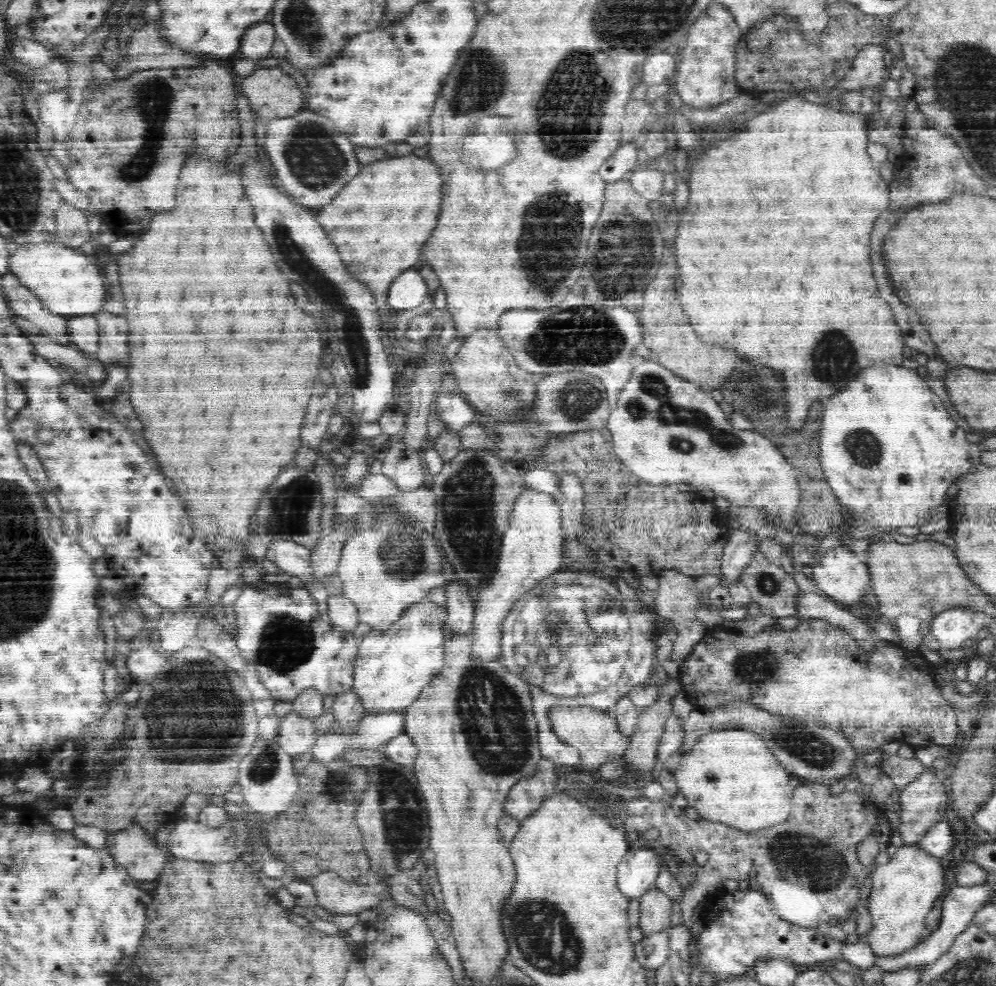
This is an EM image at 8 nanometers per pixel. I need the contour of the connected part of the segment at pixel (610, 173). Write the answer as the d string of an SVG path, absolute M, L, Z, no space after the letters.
M636 138L626 142L621 141L612 152L612 156L608 156L604 164L601 164L600 176L603 176L607 182L612 182L635 169L638 150L640 146L637 145Z

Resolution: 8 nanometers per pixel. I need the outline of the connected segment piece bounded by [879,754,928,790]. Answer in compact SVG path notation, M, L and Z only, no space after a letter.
M897 754L884 757L879 766L893 780L895 788L900 790L928 769L918 757L902 758Z

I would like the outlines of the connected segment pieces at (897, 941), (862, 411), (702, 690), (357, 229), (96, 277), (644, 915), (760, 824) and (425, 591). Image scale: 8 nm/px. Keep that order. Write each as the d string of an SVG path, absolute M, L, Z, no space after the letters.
M919 842L903 844L896 848L896 852L889 856L889 860L882 866L875 867L872 873L872 889L869 894L867 908L871 913L874 927L864 938L864 941L872 944L874 953L878 958L886 958L901 955L905 951L912 950L920 945L926 937L925 919L928 912L934 908L936 900L946 892L946 872L944 872L944 860L940 856L934 856L928 852Z
M874 364L864 368L852 384L832 396L824 406L820 430L820 463L823 476L842 505L849 509L855 526L884 528L920 527L936 509L944 508L944 498L961 475L980 464L980 448L966 440L964 428L950 417L942 400L930 390L928 382L914 370Z
M827 618L804 619L799 624L796 624L792 630L782 630L778 626L770 626L764 627L759 631L754 631L753 633L746 631L741 635L727 633L723 627L715 626L713 628L707 628L704 638L696 646L693 646L692 652L680 664L677 681L680 683L681 691L685 694L686 698L694 708L698 709L710 709L719 704L724 704L728 700L736 699L750 702L760 708L765 708L768 712L782 714L782 716L808 716L810 714L810 716L814 716L820 725L842 732L846 737L851 738L853 744L855 744L855 748L861 755L876 750L880 744L884 744L887 741L907 744L913 751L930 745L944 744L953 746L955 742L958 742L956 737L962 732L960 732L958 722L954 718L955 716L951 711L950 704L944 698L940 685L936 681L936 660L926 659L919 649L904 648L900 644L880 639L874 629L868 630L868 638L866 639L870 639L868 646L864 645L865 640L863 638L854 637L843 626L832 624Z
M412 154L389 157L362 166L361 171L349 180L328 204L317 209L316 220L324 228L328 240L338 250L348 277L356 278L356 282L370 291L372 305L378 308L382 320L388 320L396 314L387 301L390 285L400 272L412 268L418 262L420 248L436 226L436 216L440 212L440 184L440 174L436 172L430 160Z
M41 241L10 246L8 272L54 314L94 315L108 292L108 282L104 282L102 272L93 264L94 256L86 256L80 248L74 249L60 241Z
M654 886L640 896L641 909L639 926L644 936L671 929L673 900L663 890Z
M717 729L700 737L690 748L683 753L683 757L674 770L677 788L694 806L701 818L716 820L752 832L780 824L788 818L788 802L794 790L790 790L790 774L780 766L774 752L768 748L766 741L756 734L745 729Z
M369 518L360 520L363 528L343 546L339 568L336 573L343 583L343 592L358 607L361 623L367 624L372 631L384 632L400 618L400 614L412 604L429 594L433 587L442 587L446 576L440 576L440 548L436 546L436 538L430 538L426 532L416 531L397 518L380 518L378 524Z

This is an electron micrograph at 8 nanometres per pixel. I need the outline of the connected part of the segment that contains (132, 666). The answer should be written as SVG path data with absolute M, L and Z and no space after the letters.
M150 646L136 649L135 651L132 650L127 656L127 668L129 668L132 677L137 678L137 680L143 680L148 684L165 665L166 661L165 654Z

